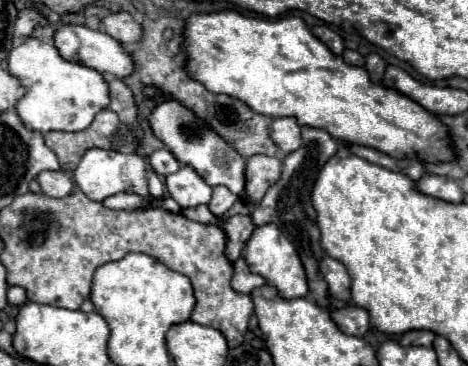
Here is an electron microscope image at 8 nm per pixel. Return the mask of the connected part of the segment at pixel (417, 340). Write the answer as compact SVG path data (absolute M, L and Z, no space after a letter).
M416 330L416 332L406 332L400 336L402 346L432 346L434 334L428 330Z

